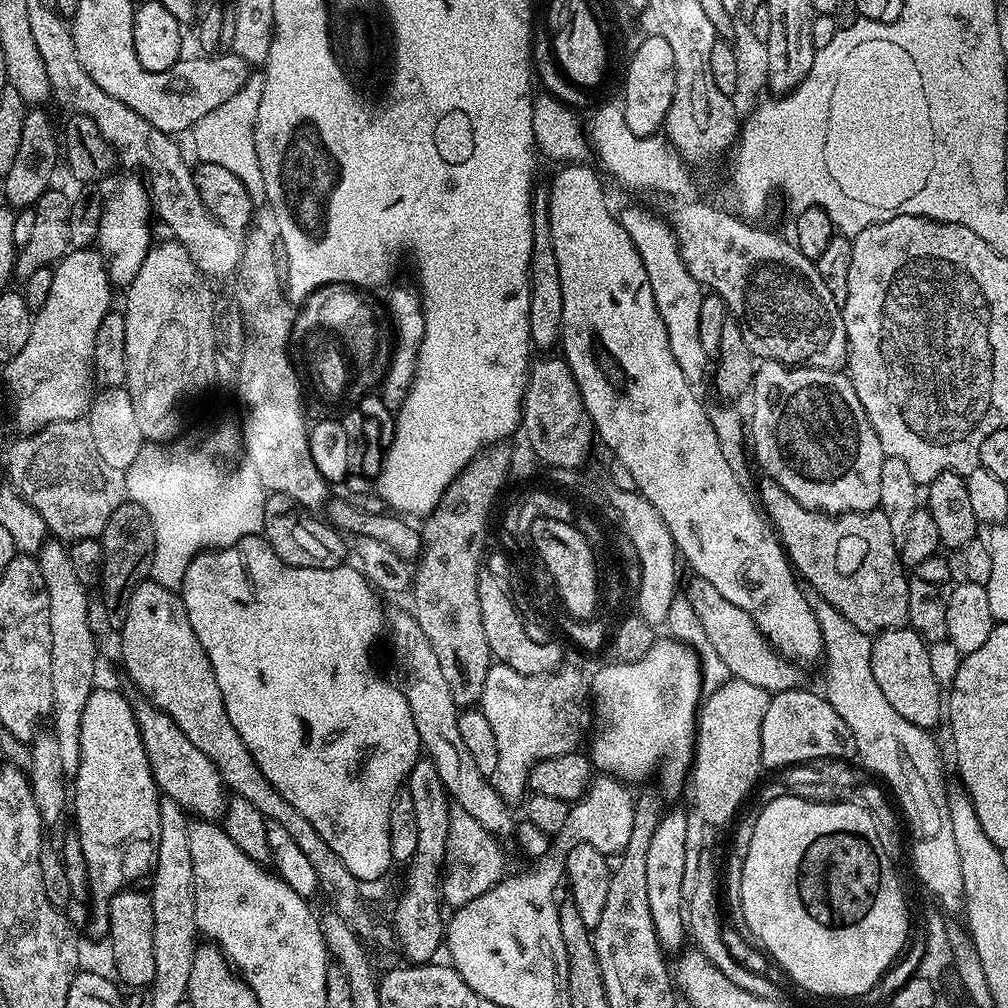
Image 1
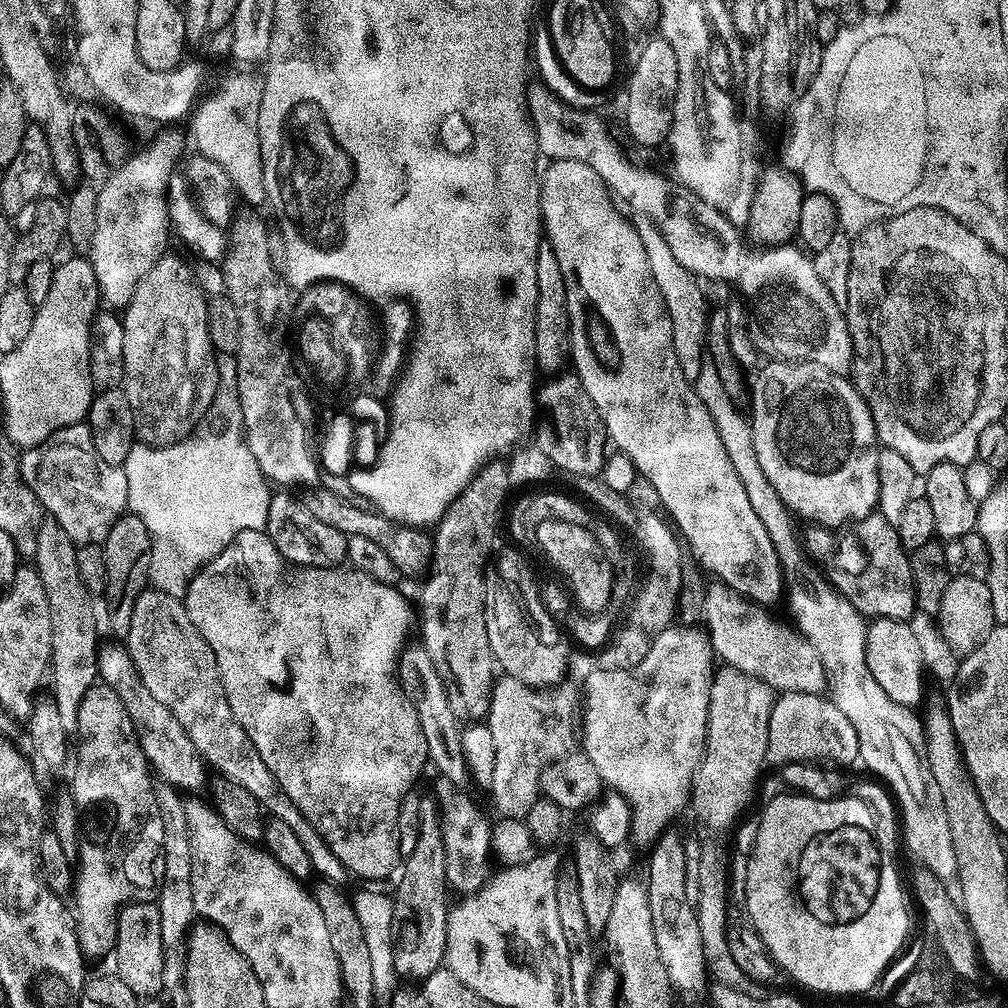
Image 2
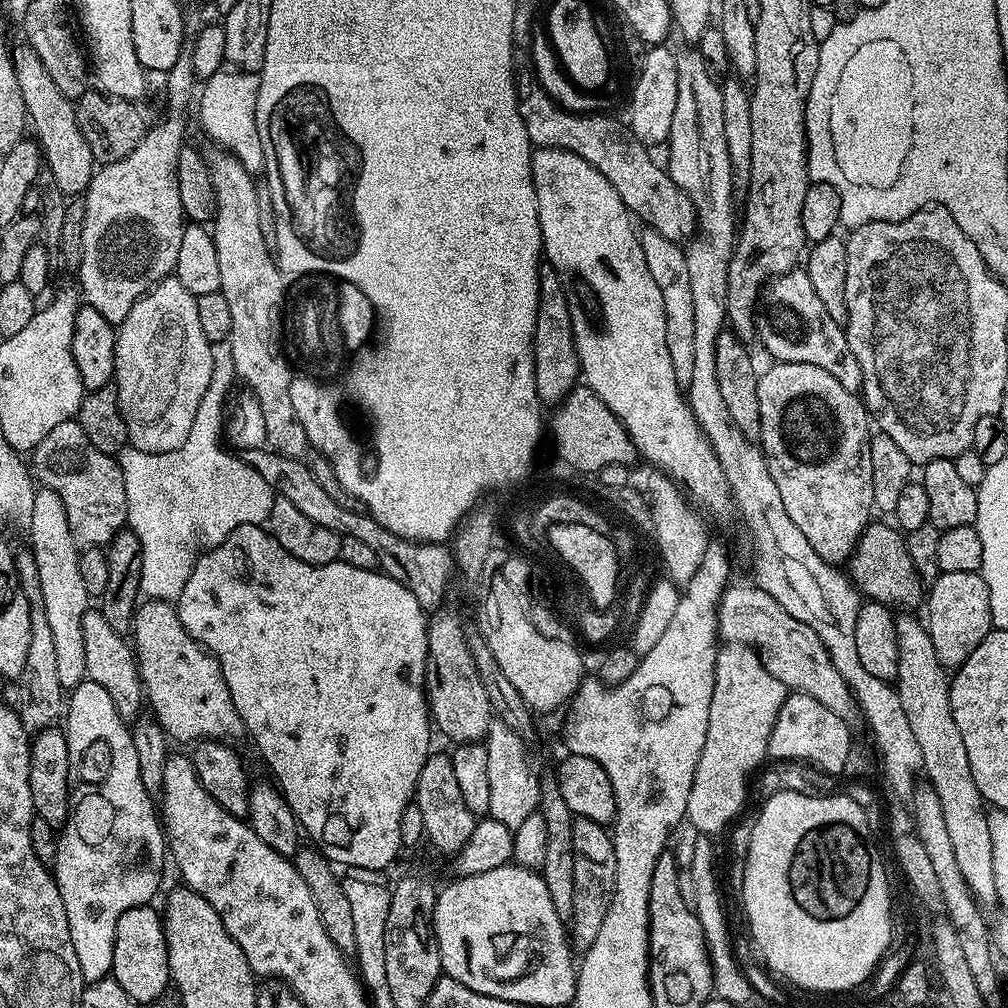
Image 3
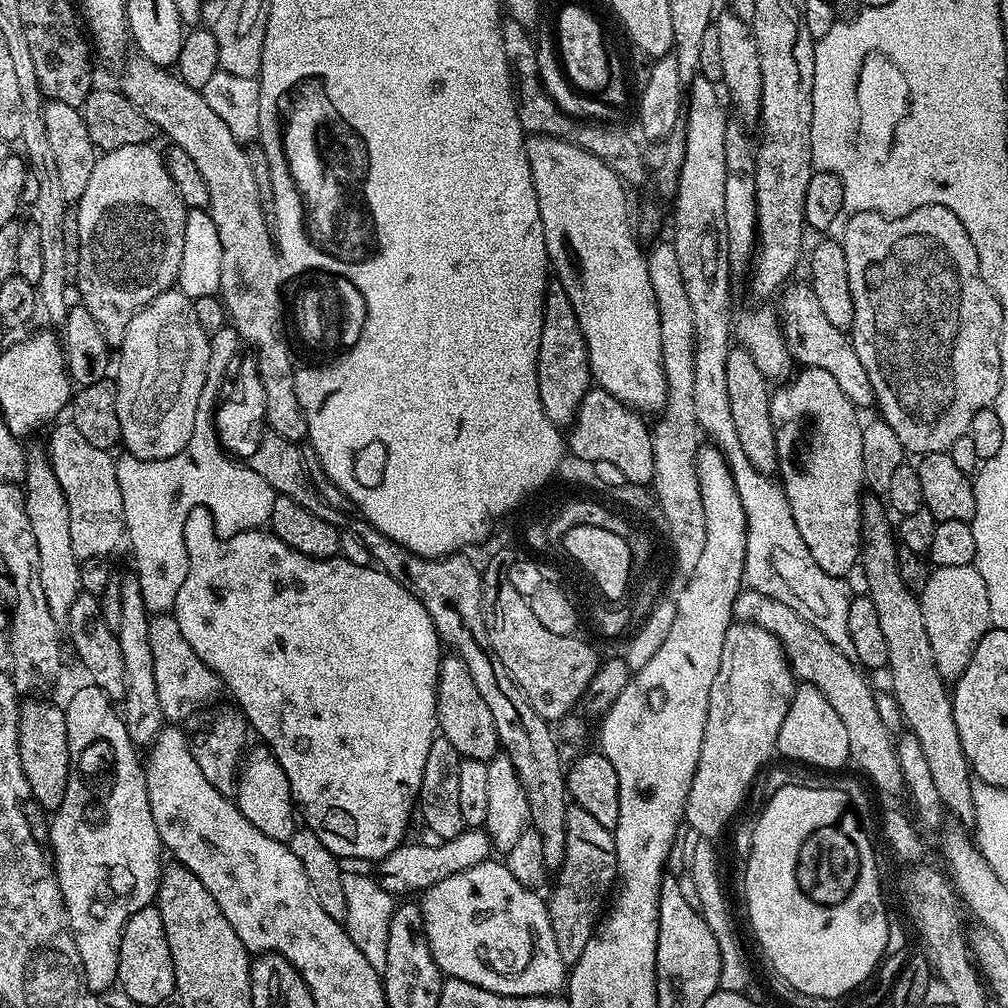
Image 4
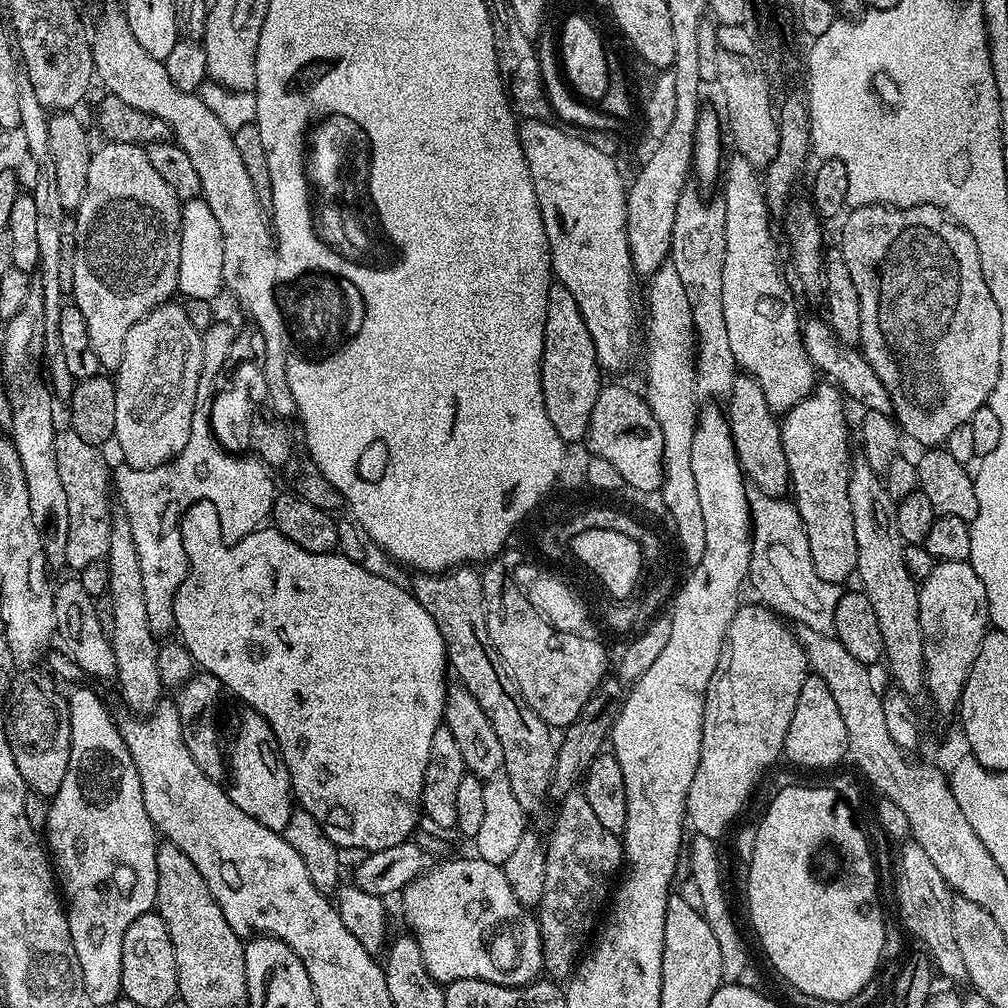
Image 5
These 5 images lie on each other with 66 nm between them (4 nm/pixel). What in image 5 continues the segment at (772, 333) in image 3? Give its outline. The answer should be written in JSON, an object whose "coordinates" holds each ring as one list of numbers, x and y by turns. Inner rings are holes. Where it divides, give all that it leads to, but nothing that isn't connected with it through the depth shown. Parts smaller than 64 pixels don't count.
{"coordinates":[[820,318,820,320,805,319,802,324,802,333,804,349,812,360,813,368,819,370,823,375,825,372,828,375,825,377,835,384,847,399,858,402,865,410,892,416,890,394,886,390,886,386,882,386,882,378,878,378,878,374,874,374,874,370,864,359,863,352,843,344,832,332,827,319,824,318]]}

